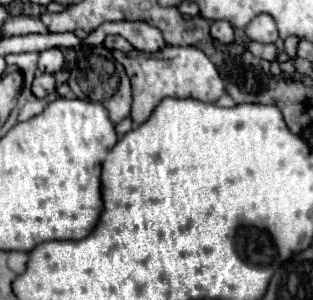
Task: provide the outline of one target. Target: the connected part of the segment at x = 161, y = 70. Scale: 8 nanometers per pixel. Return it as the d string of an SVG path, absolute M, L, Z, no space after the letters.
M167 46L155 54L147 54L139 50L133 50L129 54L115 52L115 58L123 64L127 76L131 78L131 86L133 86L131 118L137 126L143 124L151 116L151 112L157 108L157 104L167 96L215 102L225 92L225 86L217 68L199 48Z

